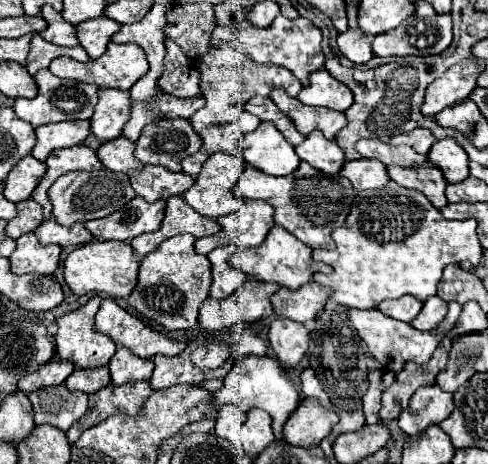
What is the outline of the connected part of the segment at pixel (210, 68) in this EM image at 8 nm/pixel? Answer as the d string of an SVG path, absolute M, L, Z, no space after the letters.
M212 42L210 52L204 58L200 58L198 70L200 70L200 90L206 100L206 106L190 118L198 134L206 130L208 126L214 126L214 124L220 126L226 122L234 122L240 116L240 112L246 108L248 100L258 94L268 98L274 88L282 88L286 90L288 96L296 98L298 90L302 90L302 84L298 86L298 78L290 70L284 70L276 64L256 64L242 50L232 48L230 44L220 48L218 42Z

